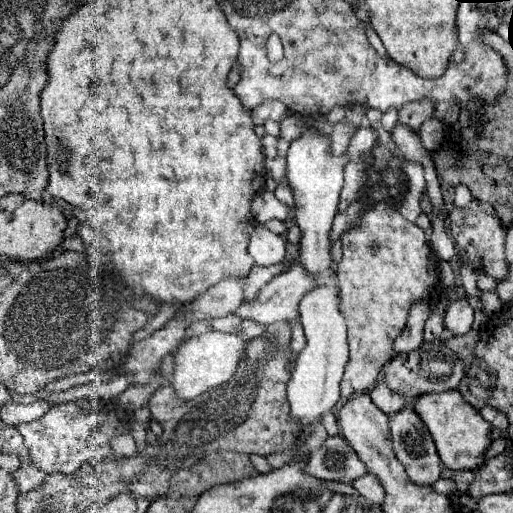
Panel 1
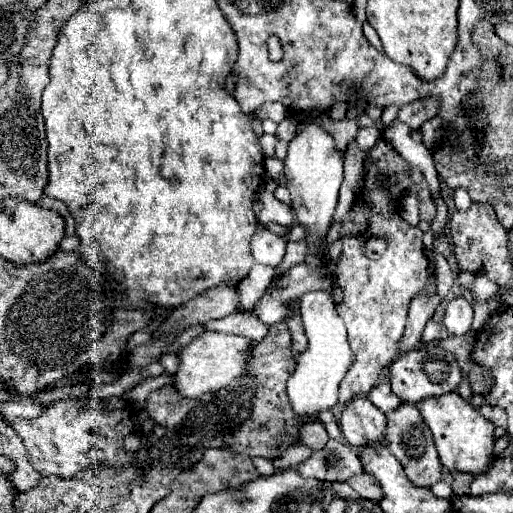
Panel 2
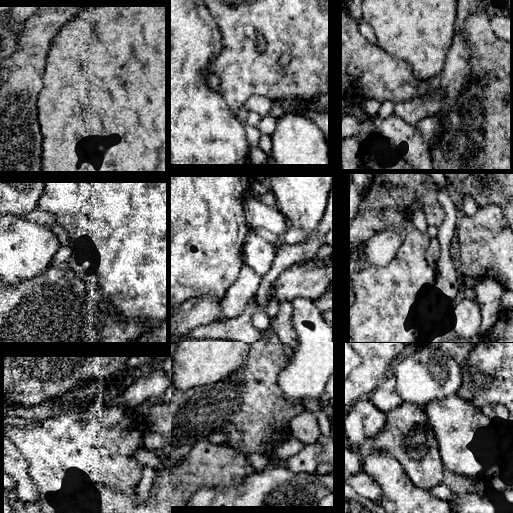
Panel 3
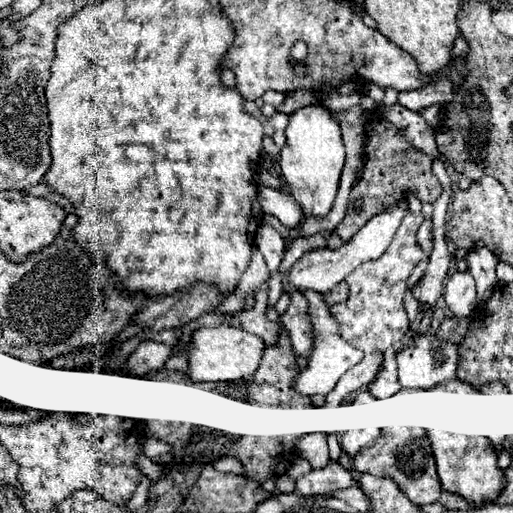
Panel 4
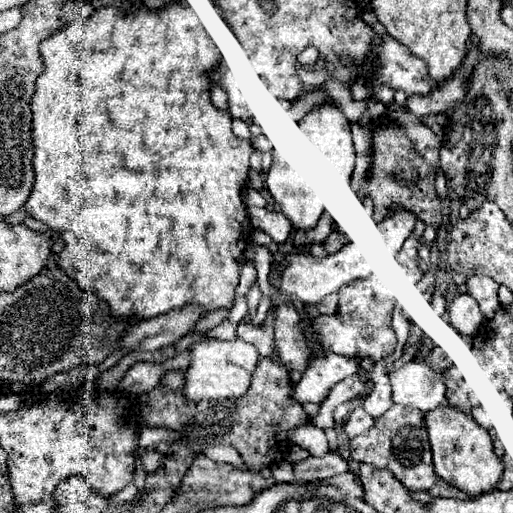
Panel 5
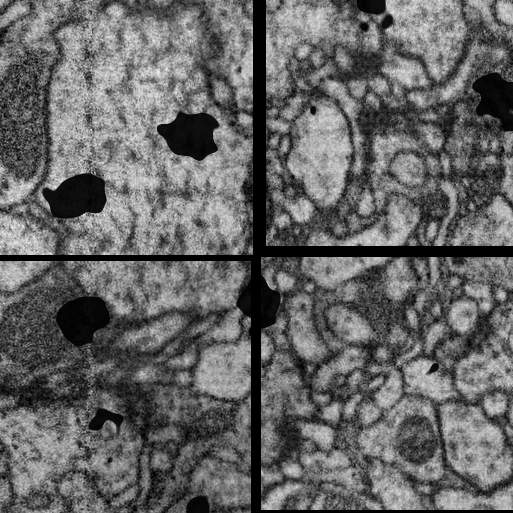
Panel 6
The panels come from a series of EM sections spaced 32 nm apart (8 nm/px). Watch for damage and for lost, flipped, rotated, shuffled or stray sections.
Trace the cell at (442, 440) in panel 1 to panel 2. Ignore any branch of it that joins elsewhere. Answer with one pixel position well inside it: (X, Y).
(465, 441)

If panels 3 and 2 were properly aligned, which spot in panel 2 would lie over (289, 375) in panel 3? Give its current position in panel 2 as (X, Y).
(299, 382)

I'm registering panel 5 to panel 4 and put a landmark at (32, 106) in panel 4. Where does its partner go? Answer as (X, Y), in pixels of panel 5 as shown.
(15, 121)

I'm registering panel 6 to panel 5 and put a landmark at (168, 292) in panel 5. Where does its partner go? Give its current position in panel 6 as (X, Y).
(169, 291)

